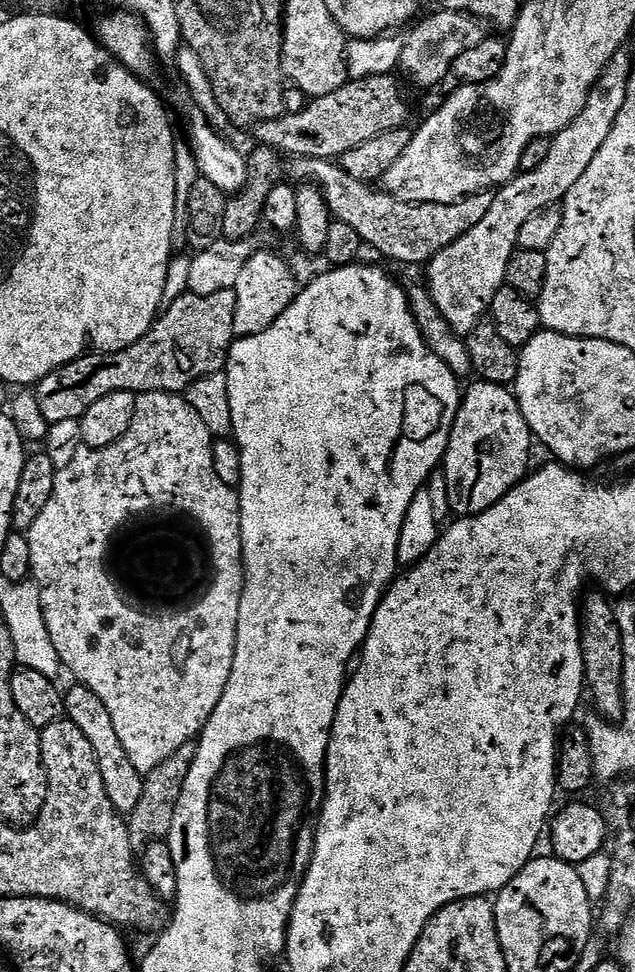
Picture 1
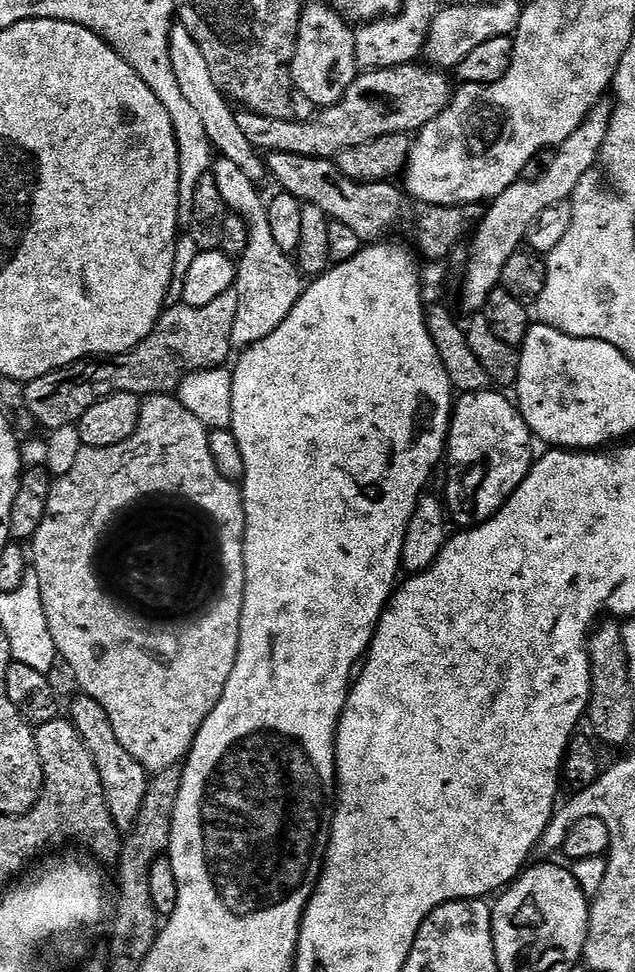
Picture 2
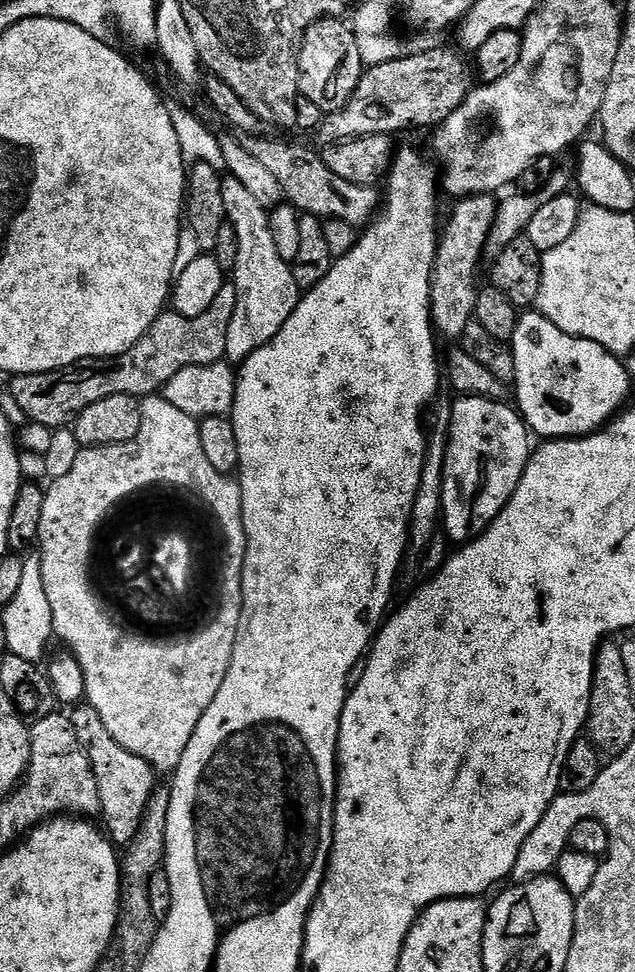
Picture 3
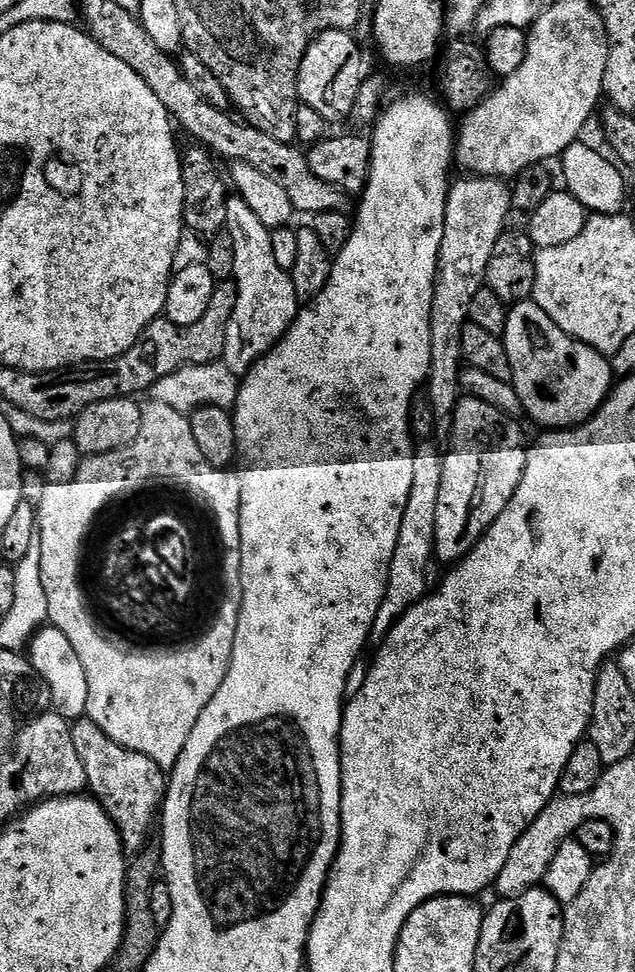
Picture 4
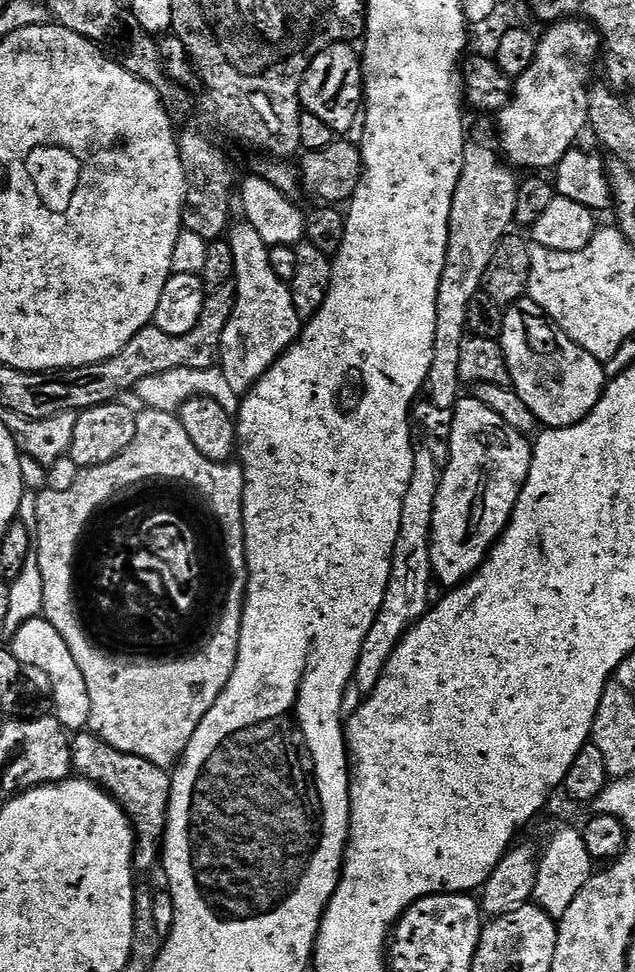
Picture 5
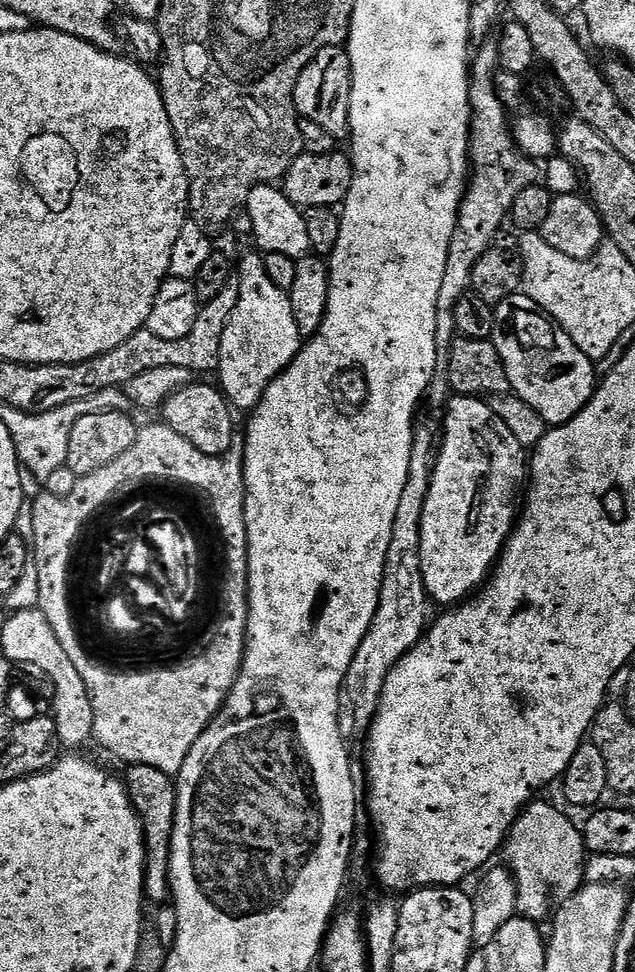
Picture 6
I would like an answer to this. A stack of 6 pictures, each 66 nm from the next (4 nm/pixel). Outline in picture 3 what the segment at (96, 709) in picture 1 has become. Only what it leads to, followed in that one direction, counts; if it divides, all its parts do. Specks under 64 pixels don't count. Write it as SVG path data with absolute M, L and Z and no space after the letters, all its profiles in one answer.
M87 702L81 703L81 708L70 712L70 719L74 726L74 734L78 742L84 747L84 752L92 760L94 778L98 778L98 798L100 799L100 812L104 816L103 831L117 849L123 850L142 826L142 818L146 814L146 802L150 802L152 793L158 787L158 773L142 758L130 754L118 742L114 742L114 734L106 730L106 722Z

